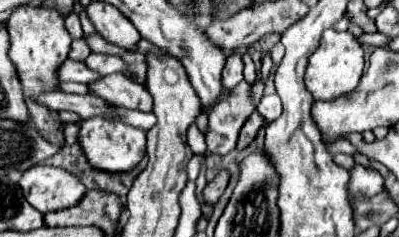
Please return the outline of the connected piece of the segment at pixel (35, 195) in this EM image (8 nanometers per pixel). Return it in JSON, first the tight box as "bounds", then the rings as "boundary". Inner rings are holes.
{"bounds":[19,165,87,213],"boundary":[[[49,165],[31,167],[23,173],[19,185],[25,199],[41,213],[73,207],[87,191],[75,175]]]}

